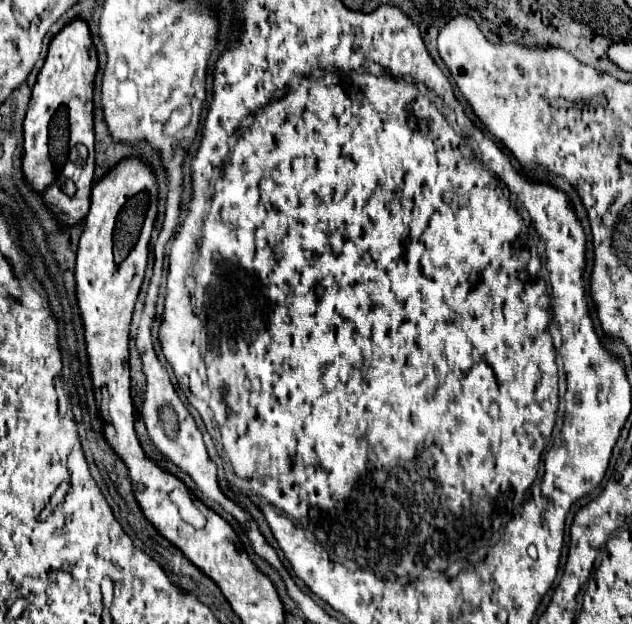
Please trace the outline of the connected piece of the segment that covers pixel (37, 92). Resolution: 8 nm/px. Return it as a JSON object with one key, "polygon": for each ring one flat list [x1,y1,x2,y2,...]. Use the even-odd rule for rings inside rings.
{"polygon":[[75,17,69,25,65,25,63,31,59,31,51,45,45,59,45,65,37,77,37,83,33,87,33,99,25,117,25,145,23,145,23,167,25,177,33,185,33,189,41,191,45,195,45,201,49,207,57,213,63,225,75,225,79,223,87,211,91,201,91,189,95,179,95,131,93,131,93,91,95,91,95,75,99,71,99,59,97,59,97,47,93,45,89,23,81,17],[59,105,67,105,69,109,69,147,75,147,77,143,85,145,89,151,87,165,77,167,73,163,65,163,65,167,57,173,55,163,51,159,49,149,49,123,59,109],[65,183,75,183,75,193,69,197,65,193]]}

